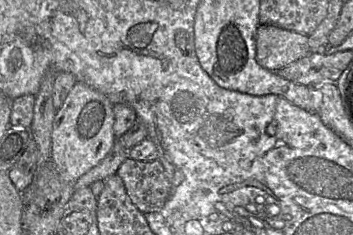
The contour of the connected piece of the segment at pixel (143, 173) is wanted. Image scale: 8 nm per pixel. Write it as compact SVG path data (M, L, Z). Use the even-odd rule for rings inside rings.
M127 158L116 174L122 179L132 203L144 214L160 210L171 192L171 182L160 160L140 161Z

